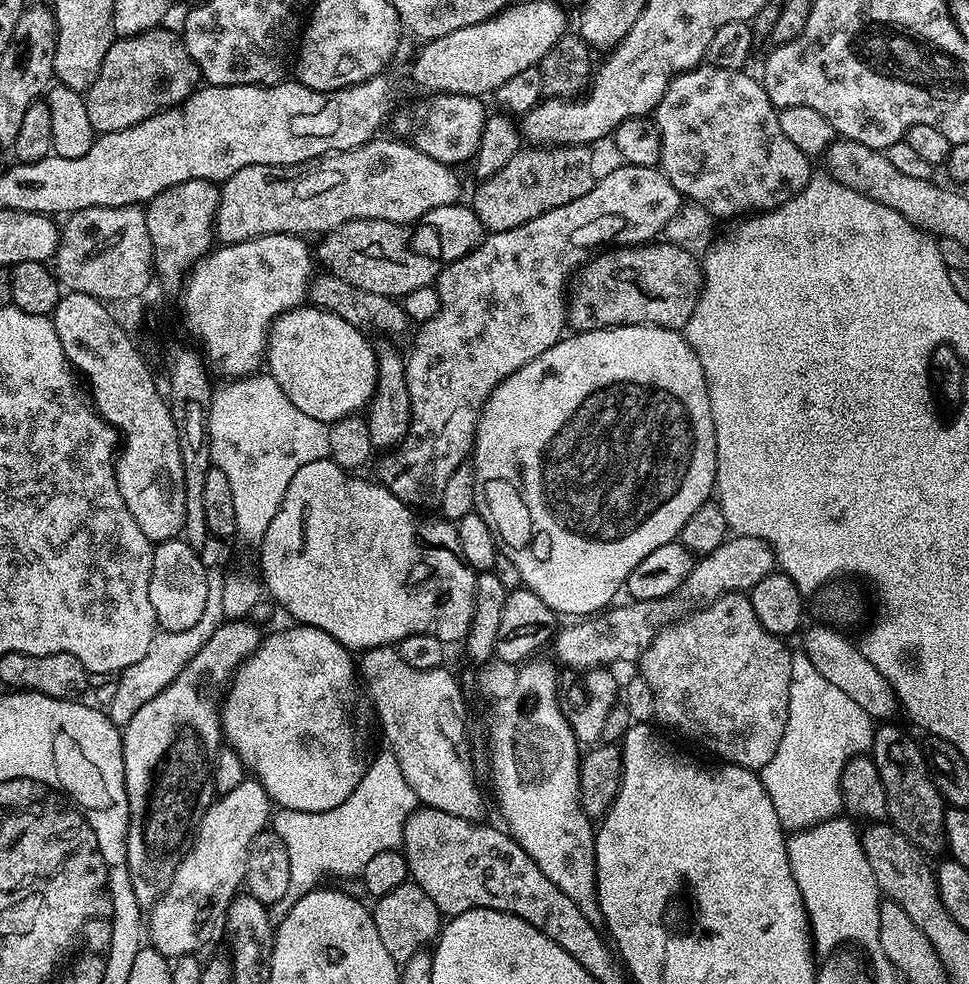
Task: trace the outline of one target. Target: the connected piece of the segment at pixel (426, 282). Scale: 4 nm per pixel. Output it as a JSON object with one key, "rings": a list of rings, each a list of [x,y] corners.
{"rings":[[[356,219],[350,223],[344,223],[333,232],[327,233],[321,240],[322,245],[316,249],[317,261],[328,268],[329,273],[360,290],[369,291],[372,294],[382,294],[393,298],[402,298],[413,290],[431,287],[440,275],[441,265],[420,253],[414,252],[410,246],[408,230],[400,224],[392,223],[386,219]]]}

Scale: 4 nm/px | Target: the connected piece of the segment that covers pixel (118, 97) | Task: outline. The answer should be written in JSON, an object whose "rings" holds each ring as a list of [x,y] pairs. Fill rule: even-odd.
{"rings":[[[164,26],[152,28],[148,32],[143,32],[137,36],[121,36],[113,39],[110,50],[106,50],[106,58],[102,62],[102,70],[98,74],[98,78],[94,78],[94,82],[88,88],[84,101],[86,102],[86,114],[90,114],[90,126],[94,126],[94,130],[97,134],[103,134],[105,132],[117,132],[118,130],[126,130],[130,126],[134,126],[138,122],[142,122],[146,118],[150,118],[154,114],[164,112],[167,108],[176,108],[182,103],[187,96],[191,96],[197,88],[201,87],[202,77],[198,66],[194,62],[194,58],[190,58],[190,54],[186,50],[183,39],[179,35],[176,36],[172,32],[167,32]]]}

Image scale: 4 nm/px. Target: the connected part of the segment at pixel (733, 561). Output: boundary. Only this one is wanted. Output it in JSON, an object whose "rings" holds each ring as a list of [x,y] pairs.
{"rings":[[[729,535],[728,539],[722,542],[722,546],[718,546],[718,550],[710,550],[710,554],[699,557],[693,563],[690,574],[674,595],[661,600],[617,603],[599,614],[569,623],[572,624],[569,628],[561,627],[554,637],[556,656],[566,667],[576,668],[572,670],[616,666],[612,664],[618,663],[619,660],[639,661],[640,655],[650,646],[650,642],[654,642],[658,633],[681,614],[702,608],[705,604],[712,604],[719,596],[731,592],[751,593],[752,588],[762,582],[762,578],[777,571],[777,568],[774,550],[762,538]]]}

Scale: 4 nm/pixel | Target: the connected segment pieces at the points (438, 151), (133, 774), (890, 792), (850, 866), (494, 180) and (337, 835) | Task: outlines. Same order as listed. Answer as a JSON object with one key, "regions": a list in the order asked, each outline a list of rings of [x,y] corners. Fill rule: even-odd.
{"regions":[[[[438,92],[420,99],[424,100],[410,105],[405,112],[397,111],[391,117],[390,128],[396,131],[393,133],[400,138],[407,137],[418,151],[443,164],[457,166],[456,164],[462,163],[463,160],[471,161],[484,133],[485,101],[478,96],[449,92]]],[[[251,619],[229,620],[220,629],[214,631],[210,640],[206,642],[194,658],[190,659],[188,665],[180,674],[160,694],[146,702],[144,706],[132,718],[127,725],[122,728],[124,741],[122,742],[122,762],[124,763],[124,785],[126,786],[126,798],[128,799],[128,833],[124,841],[126,842],[126,862],[128,863],[128,873],[130,874],[130,886],[134,890],[134,898],[138,902],[141,910],[152,909],[166,894],[170,882],[174,882],[174,870],[182,862],[182,858],[190,850],[192,839],[196,836],[196,827],[202,822],[206,810],[217,795],[216,783],[214,782],[214,766],[222,747],[222,729],[220,727],[220,713],[222,711],[222,697],[229,687],[230,681],[235,677],[236,669],[252,655],[260,646],[262,632],[256,628],[257,625]]],[[[884,722],[872,733],[870,755],[882,774],[888,803],[887,819],[910,838],[925,854],[945,851],[944,809],[946,807],[938,786],[930,778],[924,761],[924,749],[908,732],[903,732],[896,722]]],[[[848,818],[827,820],[793,831],[788,836],[792,877],[798,882],[806,906],[815,951],[824,958],[845,946],[861,944],[856,946],[875,949],[880,942],[878,910],[882,893],[876,884],[874,870],[870,870],[870,862],[866,862],[860,832],[851,823],[855,824]]],[[[544,146],[539,150],[521,150],[498,170],[489,180],[477,183],[476,193],[470,199],[470,207],[476,217],[484,223],[489,233],[514,230],[514,226],[522,226],[530,222],[530,218],[538,218],[538,214],[546,214],[546,210],[554,210],[574,198],[582,198],[582,194],[590,194],[598,179],[598,171],[592,165],[592,156],[584,146]]],[[[384,750],[369,763],[358,786],[334,810],[325,812],[295,812],[281,808],[271,817],[270,828],[286,842],[290,853],[290,890],[278,903],[271,905],[273,917],[283,918],[300,896],[311,892],[321,883],[324,872],[332,876],[352,876],[363,873],[366,862],[379,852],[394,852],[403,845],[404,827],[418,801],[410,782],[402,774],[396,756]]]]}

